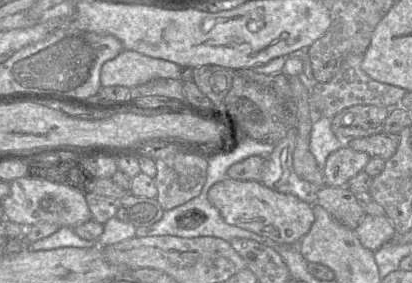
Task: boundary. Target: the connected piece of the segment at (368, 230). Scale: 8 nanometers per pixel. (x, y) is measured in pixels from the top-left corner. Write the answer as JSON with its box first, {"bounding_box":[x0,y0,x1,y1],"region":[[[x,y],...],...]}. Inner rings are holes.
{"bounding_box":[354,214,396,252],"region":[[[366,214],[354,230],[361,244],[375,252],[389,243],[396,234],[395,228],[386,215]]]}

